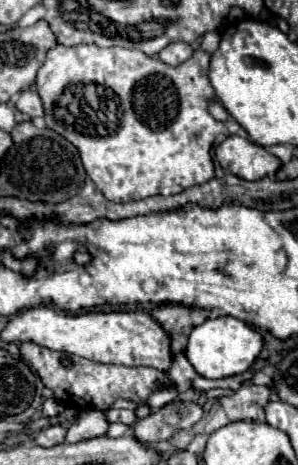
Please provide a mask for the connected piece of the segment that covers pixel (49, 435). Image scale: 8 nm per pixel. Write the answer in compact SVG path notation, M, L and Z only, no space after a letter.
M50 425L48 429L42 429L36 437L36 443L40 447L54 447L64 443L66 439L66 427L64 425Z

